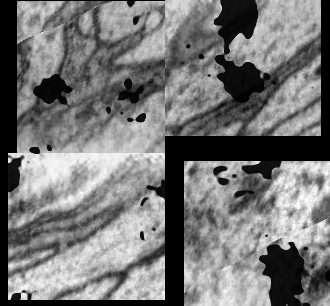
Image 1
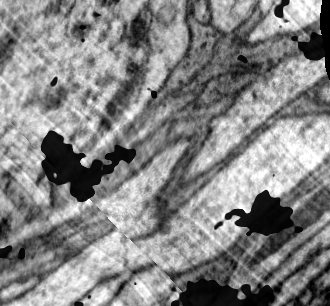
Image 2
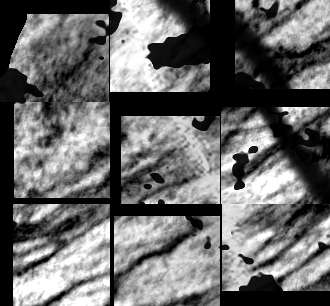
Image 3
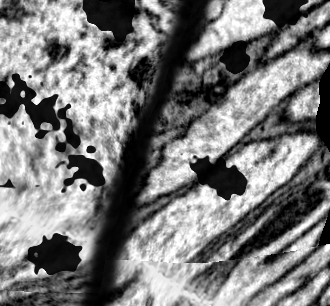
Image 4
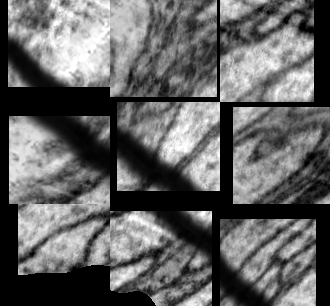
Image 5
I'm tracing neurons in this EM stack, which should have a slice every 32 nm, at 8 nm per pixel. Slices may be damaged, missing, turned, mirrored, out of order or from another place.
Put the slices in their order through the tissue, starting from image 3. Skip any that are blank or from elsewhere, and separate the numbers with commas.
3, 5, 1, 4, 2

